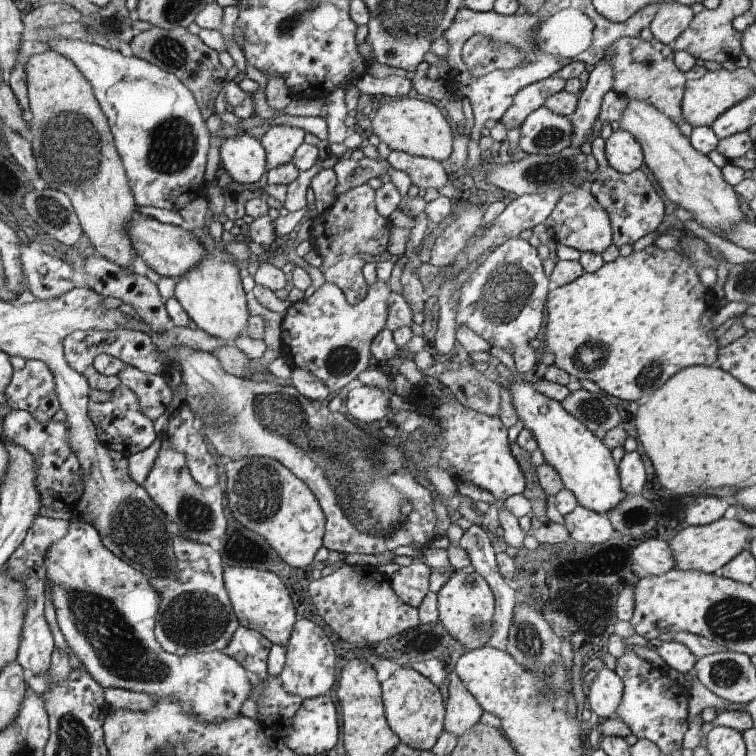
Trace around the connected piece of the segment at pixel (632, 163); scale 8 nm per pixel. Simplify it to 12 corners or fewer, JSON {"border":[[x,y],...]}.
{"border":[[618,129],[605,140],[605,157],[621,173],[645,162],[641,143]]}

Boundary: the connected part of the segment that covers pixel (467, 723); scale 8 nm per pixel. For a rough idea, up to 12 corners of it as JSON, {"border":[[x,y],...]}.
{"border":[[455,671],[447,674],[444,728],[461,737],[483,708]]}

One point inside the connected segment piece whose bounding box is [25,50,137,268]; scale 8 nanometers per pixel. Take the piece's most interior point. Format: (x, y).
(74, 148)

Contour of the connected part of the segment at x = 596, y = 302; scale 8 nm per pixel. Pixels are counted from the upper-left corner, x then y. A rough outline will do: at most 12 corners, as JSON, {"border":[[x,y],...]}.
{"border":[[654,245],[552,287],[555,365],[641,402],[717,364],[721,301]]}

